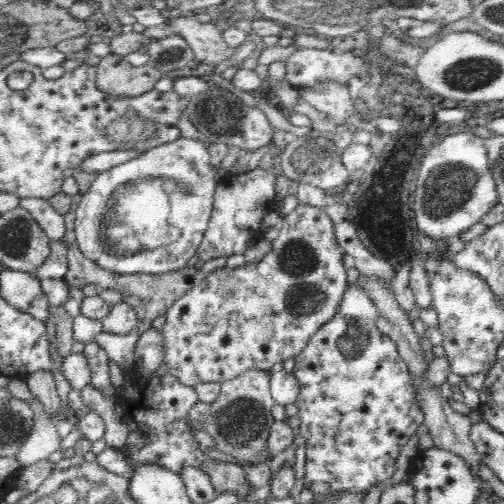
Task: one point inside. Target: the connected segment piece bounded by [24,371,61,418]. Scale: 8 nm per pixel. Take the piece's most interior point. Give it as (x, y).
(41, 385)

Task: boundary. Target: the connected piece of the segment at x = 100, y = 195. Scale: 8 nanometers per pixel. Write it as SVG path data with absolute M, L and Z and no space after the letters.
M178 137L137 157L97 172L75 211L75 238L81 252L97 266L118 274L163 274L180 270L195 256L213 211L215 186L211 151L195 138Z

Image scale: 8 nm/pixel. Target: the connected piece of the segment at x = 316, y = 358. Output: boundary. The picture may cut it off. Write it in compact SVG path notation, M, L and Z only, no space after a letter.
M359 284L350 285L347 294L344 296L342 305L337 314L328 322L325 322L313 335L308 339L304 350L295 356L296 366L294 366L294 377L300 385L300 390L295 400L298 407L297 416L300 418L299 430L301 436L306 438L305 443L305 478L304 486L310 488L316 494L332 493L340 489L350 489L354 493L366 493L369 488L376 483L388 481L391 484L392 476L396 470L396 460L401 449L408 444L410 437L416 434L418 427L424 422L424 409L422 401L418 397L417 378L408 369L407 363L401 358L397 351L397 344L388 336L384 335L376 328L376 319L378 309L374 303L364 293L364 289Z

